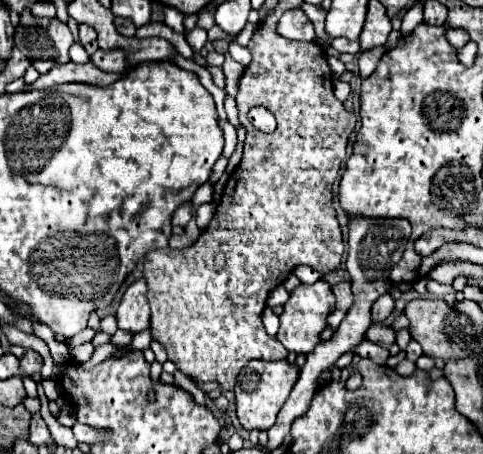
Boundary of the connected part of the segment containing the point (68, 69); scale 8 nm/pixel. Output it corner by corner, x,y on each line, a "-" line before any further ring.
69,60
67,64
57,64
57,68
51,68
49,74
41,74
29,86
35,90
53,88
63,82
85,82
85,84
107,86
117,78
119,78
119,74
107,74
107,72
101,72
99,68
93,68
91,64
75,64

